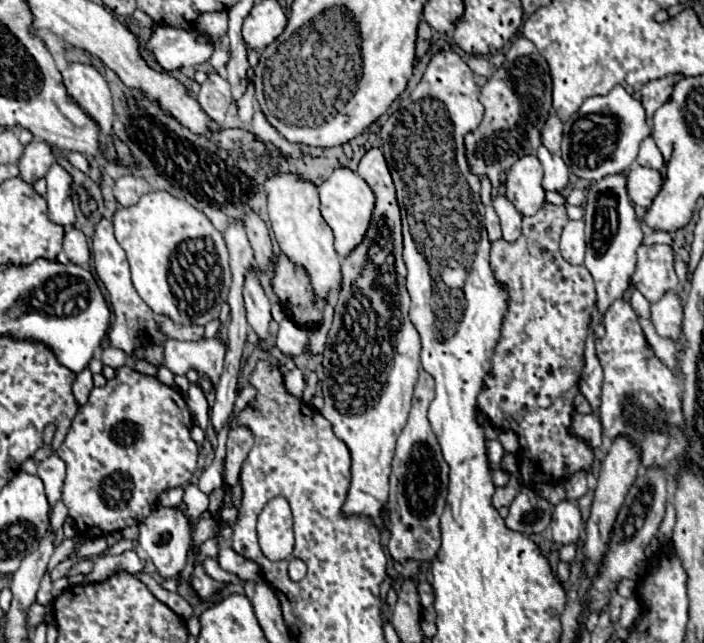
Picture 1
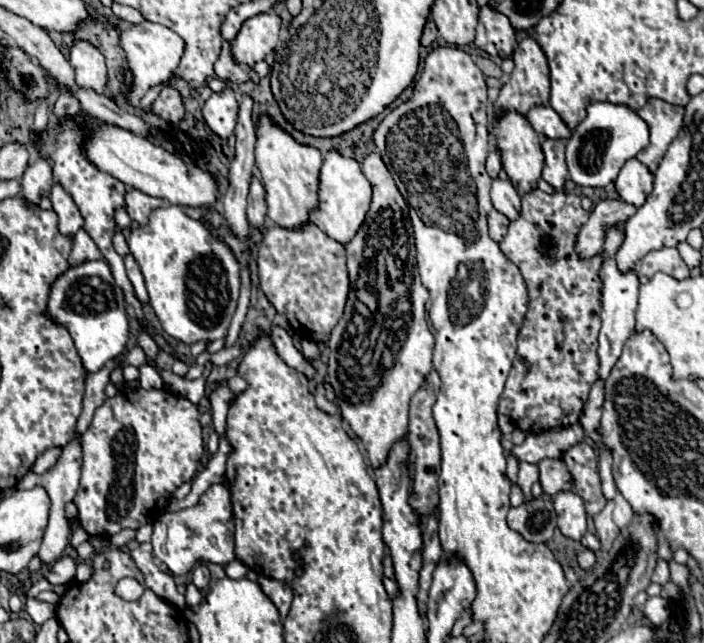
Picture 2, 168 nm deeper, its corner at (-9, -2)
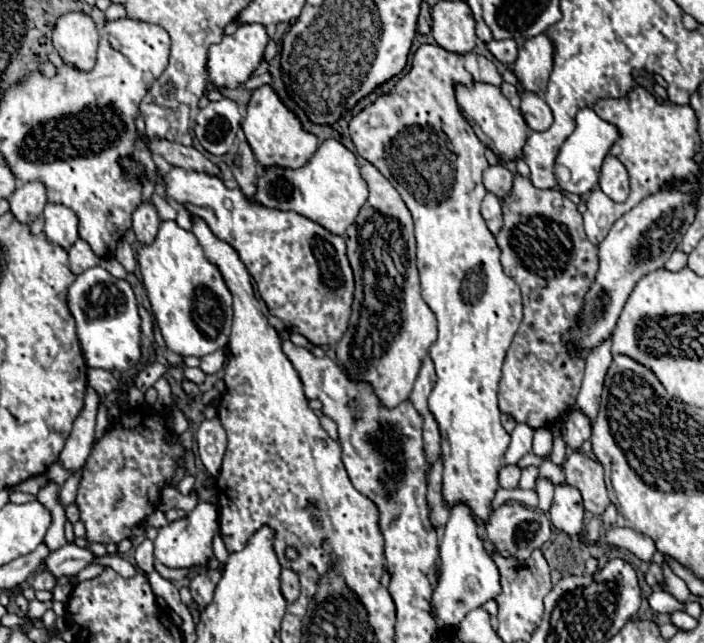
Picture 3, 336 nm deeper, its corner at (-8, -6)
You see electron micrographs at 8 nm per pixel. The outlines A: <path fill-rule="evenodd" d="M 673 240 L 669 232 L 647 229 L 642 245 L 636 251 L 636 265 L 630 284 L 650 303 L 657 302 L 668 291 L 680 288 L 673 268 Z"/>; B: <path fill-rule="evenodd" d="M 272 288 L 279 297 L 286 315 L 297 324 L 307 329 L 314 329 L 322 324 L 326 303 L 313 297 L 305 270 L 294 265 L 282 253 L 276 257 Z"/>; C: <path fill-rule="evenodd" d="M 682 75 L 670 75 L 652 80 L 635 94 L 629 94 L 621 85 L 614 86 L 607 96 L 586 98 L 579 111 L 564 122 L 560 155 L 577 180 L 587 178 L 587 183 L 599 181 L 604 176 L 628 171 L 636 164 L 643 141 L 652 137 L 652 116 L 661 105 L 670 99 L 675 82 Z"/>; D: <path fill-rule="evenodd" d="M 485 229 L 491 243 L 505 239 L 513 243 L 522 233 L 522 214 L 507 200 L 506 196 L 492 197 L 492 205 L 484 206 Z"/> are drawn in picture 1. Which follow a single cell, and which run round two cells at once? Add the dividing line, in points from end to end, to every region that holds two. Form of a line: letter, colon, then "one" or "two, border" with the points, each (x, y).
A: two, border (642, 245), (662, 243), (670, 246)
B: one
C: two, border (631, 94), (643, 105), (645, 115), (650, 122)
D: two, border (492, 205), (499, 219), (502, 238)

